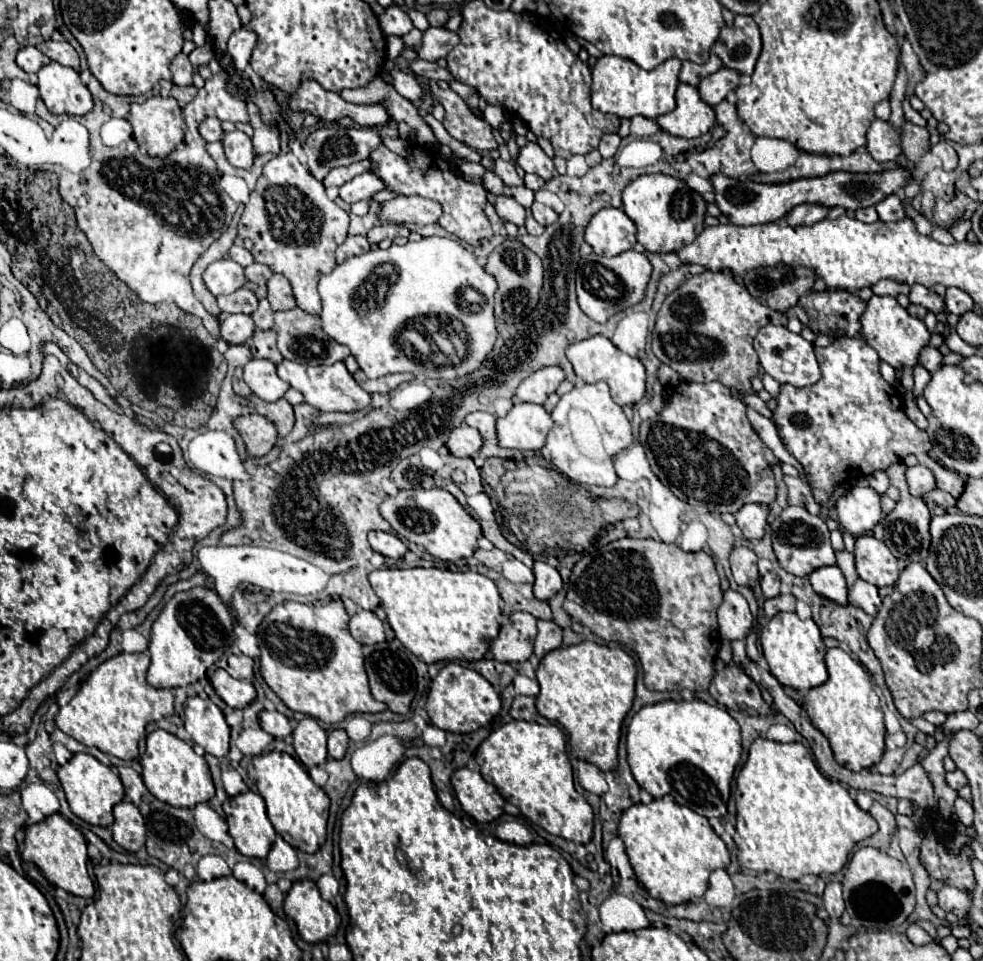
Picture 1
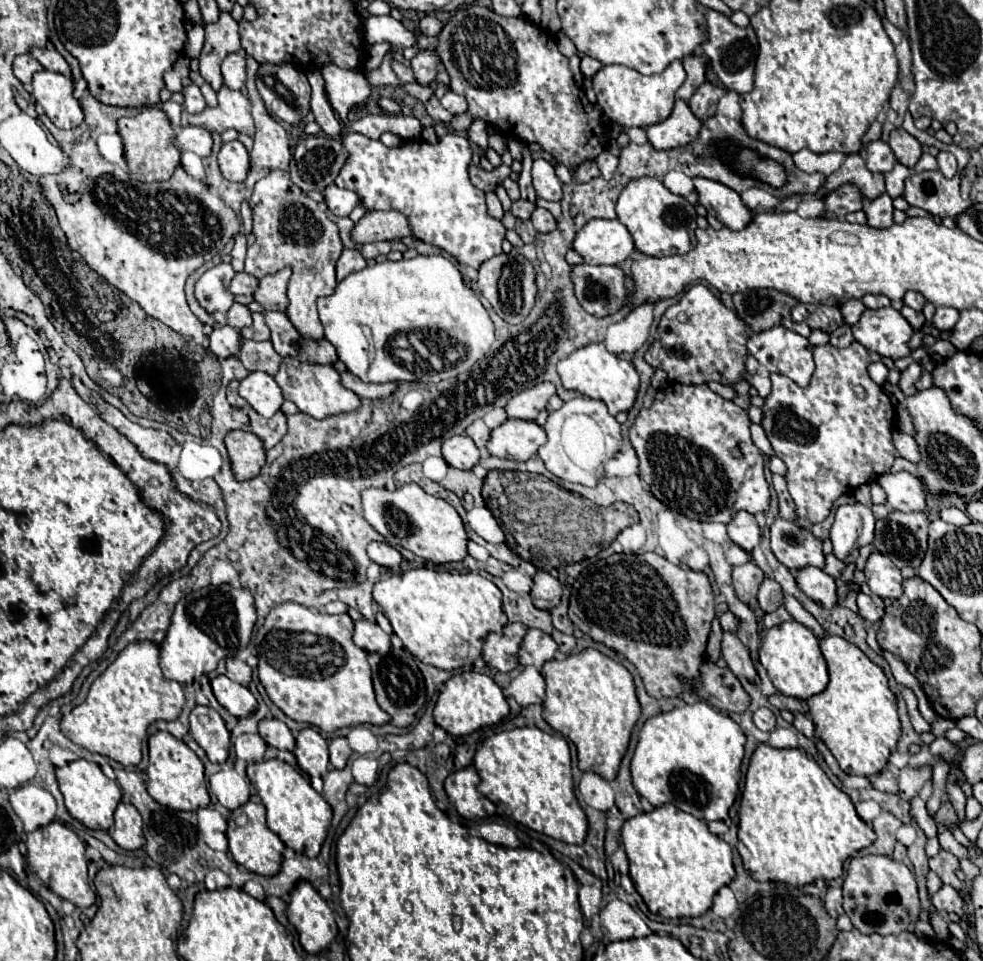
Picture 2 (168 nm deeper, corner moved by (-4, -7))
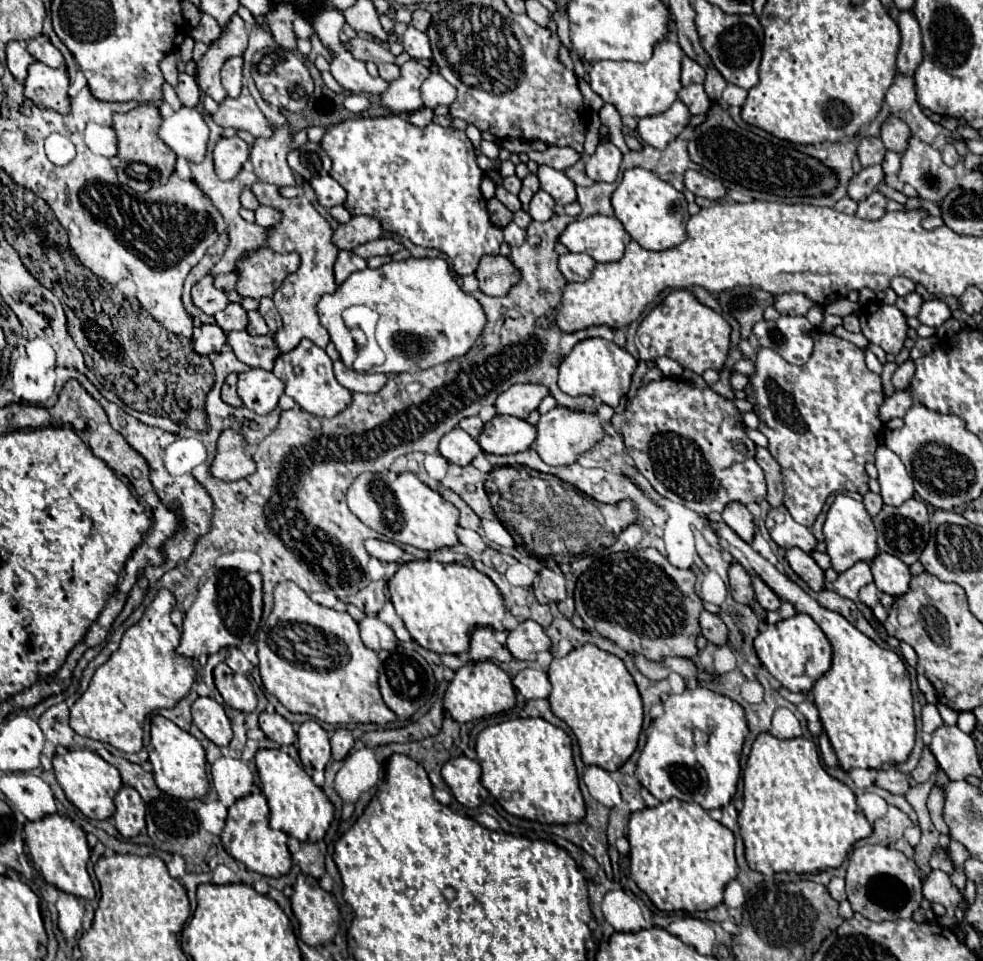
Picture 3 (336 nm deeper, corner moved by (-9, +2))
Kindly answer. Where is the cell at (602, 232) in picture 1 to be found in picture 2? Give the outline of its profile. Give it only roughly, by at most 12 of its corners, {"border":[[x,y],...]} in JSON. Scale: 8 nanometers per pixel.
{"border":[[589,220],[571,248],[587,264],[623,264],[635,250],[619,220]]}

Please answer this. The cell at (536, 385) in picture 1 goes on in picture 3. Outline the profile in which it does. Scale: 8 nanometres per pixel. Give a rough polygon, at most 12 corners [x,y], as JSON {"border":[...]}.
{"border":[[512,385],[496,399],[502,415],[526,419],[550,389]]}

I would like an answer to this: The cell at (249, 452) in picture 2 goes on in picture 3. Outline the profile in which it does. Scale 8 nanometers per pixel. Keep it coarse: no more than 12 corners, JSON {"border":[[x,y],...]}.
{"border":[[222,431],[212,475],[238,481],[256,471],[246,439]]}

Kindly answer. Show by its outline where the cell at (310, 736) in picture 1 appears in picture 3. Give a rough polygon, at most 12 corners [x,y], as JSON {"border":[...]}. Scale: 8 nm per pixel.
{"border":[[314,719],[298,729],[304,767],[322,771],[330,737]]}

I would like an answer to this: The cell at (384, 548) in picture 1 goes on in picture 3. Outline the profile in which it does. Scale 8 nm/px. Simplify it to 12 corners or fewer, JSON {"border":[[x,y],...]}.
{"border":[[368,539],[366,549],[380,561],[398,561],[400,545]]}

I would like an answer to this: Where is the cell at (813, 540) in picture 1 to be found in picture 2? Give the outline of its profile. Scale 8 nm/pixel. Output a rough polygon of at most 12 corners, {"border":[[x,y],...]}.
{"border":[[783,518],[771,550],[789,570],[825,566],[821,542]]}

